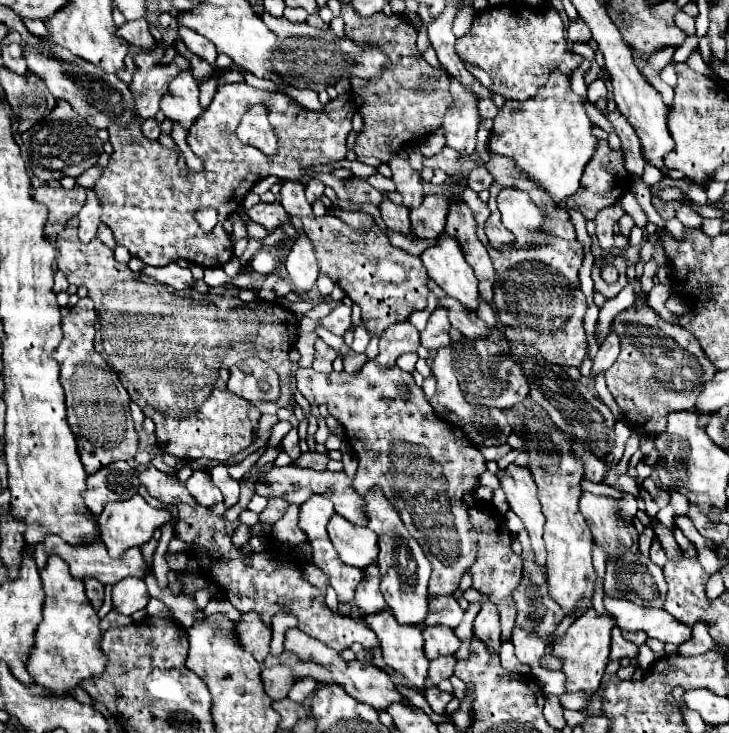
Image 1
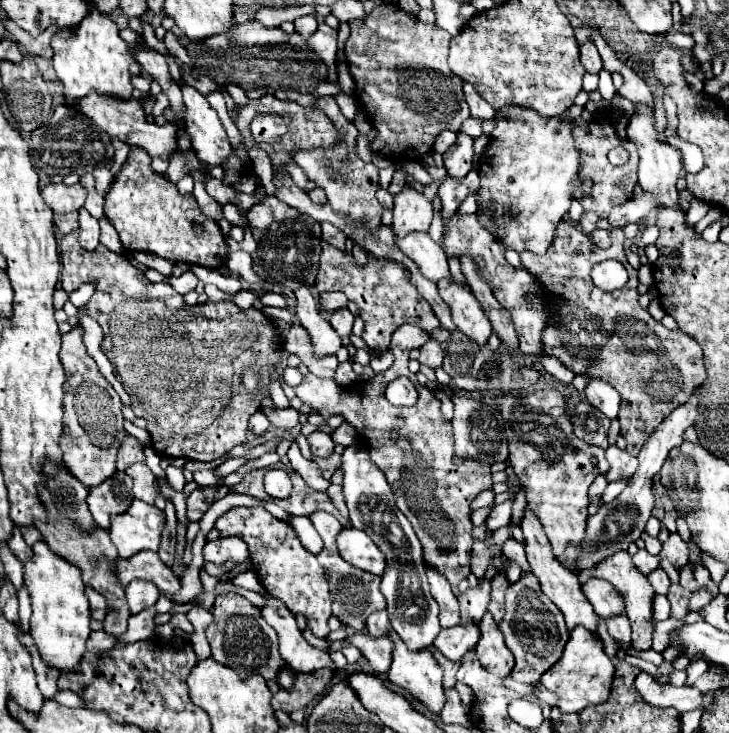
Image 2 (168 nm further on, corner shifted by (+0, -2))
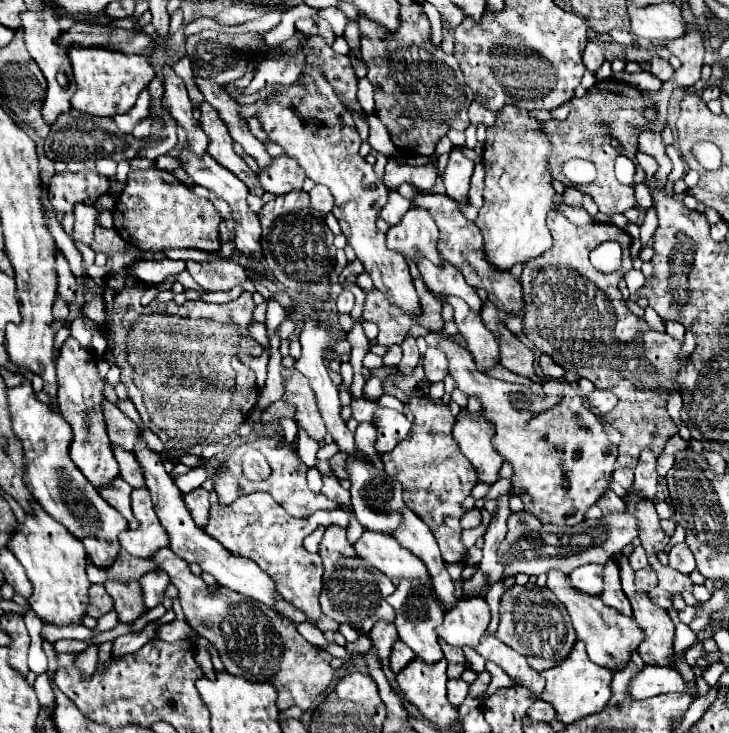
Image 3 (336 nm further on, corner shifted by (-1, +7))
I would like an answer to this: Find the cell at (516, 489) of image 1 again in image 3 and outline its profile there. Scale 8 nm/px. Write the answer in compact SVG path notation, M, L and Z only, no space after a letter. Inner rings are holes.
M560 571L548 573L546 587L558 597L560 603L564 603L578 639L582 639L586 643L586 653L588 653L590 661L594 661L596 665L602 665L602 667L618 669L630 659L630 653L638 649L638 645L642 641L642 629L638 629L638 625L632 617L624 617L614 607L604 605L600 597L574 589L570 583L570 577Z

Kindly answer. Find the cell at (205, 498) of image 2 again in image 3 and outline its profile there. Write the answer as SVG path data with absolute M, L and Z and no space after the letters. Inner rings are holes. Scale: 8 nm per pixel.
M198 487L190 493L184 495L184 501L186 501L186 507L194 519L194 523L198 527L206 525L206 515L208 515L208 509L210 509L210 503L208 503L208 491Z

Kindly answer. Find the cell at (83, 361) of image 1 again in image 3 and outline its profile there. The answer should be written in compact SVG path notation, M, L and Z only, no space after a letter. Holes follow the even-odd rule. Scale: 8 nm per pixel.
M68 337L58 353L56 359L56 373L58 373L58 413L70 423L72 427L72 445L70 445L70 457L74 465L86 475L86 479L92 481L92 485L98 489L106 483L110 483L114 477L118 477L118 463L114 461L112 445L108 441L106 433L106 419L102 411L104 387L106 379L98 373L96 357L82 347L74 337Z

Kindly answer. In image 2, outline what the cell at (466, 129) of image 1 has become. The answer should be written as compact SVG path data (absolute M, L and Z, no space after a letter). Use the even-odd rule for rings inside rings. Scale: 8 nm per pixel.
M459 132L457 144L443 154L443 164L449 178L457 178L457 180L465 178L471 170L471 160L473 160L473 138Z

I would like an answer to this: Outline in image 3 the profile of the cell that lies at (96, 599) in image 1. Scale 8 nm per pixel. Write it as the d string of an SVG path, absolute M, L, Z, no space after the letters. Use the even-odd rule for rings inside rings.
M92 585L90 587L90 605L88 605L88 615L90 617L100 617L104 613L112 611L112 597L106 593L104 585Z

